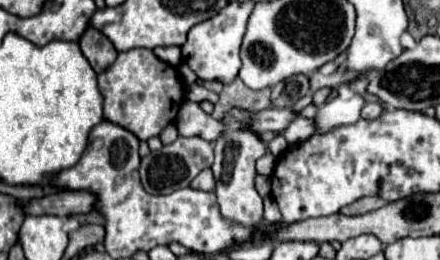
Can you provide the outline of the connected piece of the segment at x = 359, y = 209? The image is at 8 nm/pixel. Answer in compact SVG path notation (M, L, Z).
M362 197L358 201L354 201L352 205L346 205L340 209L342 215L362 215L368 211L376 211L384 205L384 201L380 201L380 197Z

